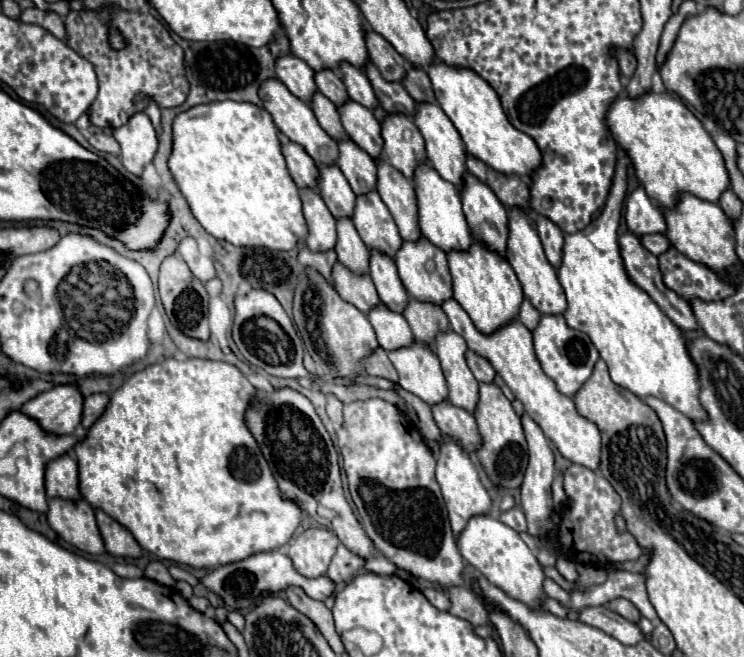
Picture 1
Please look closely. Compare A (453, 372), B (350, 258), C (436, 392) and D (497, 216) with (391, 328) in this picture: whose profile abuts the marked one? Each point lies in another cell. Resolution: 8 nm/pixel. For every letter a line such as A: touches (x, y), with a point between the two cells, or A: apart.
A: apart
B: apart
C: touches (400, 347)
D: apart

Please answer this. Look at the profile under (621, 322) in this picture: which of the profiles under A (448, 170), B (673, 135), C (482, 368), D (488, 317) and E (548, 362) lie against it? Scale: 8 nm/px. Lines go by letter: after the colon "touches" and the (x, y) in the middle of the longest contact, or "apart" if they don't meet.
A: apart
B: touches (625, 155)
C: apart
D: apart
E: touches (583, 333)

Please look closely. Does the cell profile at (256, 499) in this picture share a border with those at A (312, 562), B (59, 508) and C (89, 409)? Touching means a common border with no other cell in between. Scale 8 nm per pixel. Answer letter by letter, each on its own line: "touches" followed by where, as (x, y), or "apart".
A: touches (290, 540)
B: touches (88, 503)
C: touches (101, 414)

